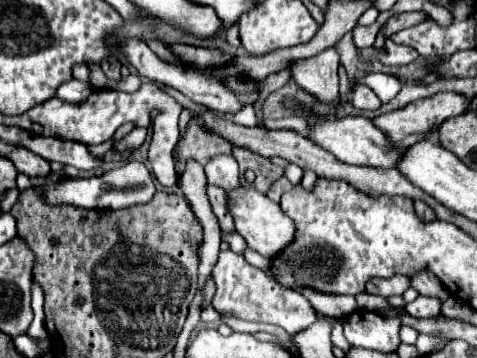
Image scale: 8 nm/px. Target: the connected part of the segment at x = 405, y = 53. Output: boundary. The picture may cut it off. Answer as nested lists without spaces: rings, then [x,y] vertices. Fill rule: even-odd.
[[[386,40],[384,50],[386,50],[386,52],[380,54],[380,62],[386,64],[386,66],[404,66],[404,64],[414,62],[414,60],[420,56],[414,48],[394,44],[392,40]]]

